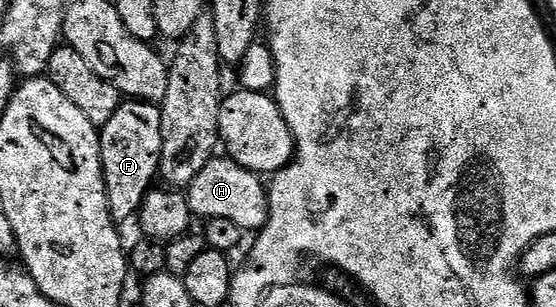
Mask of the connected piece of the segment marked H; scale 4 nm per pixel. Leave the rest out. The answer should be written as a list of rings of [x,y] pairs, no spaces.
[[[216,156],[186,187],[188,206],[197,219],[221,218],[233,222],[240,230],[260,232],[268,224],[268,191],[265,183],[260,182],[263,182],[261,175],[240,167],[228,156]]]

